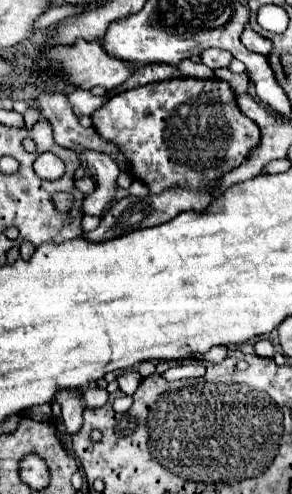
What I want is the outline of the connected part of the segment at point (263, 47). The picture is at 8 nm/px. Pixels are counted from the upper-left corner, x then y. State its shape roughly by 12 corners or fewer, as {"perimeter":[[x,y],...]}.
{"perimeter":[[252,28],[242,32],[242,44],[250,52],[268,56],[270,40]]}

